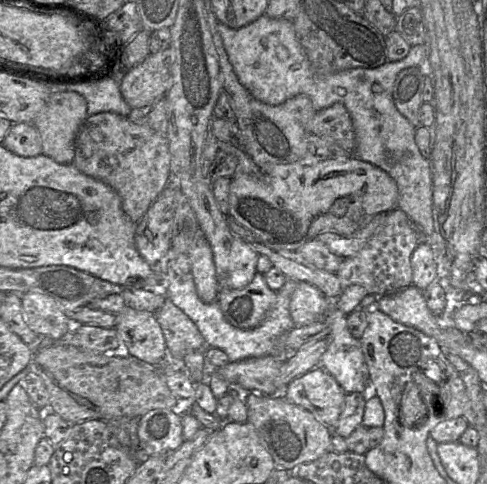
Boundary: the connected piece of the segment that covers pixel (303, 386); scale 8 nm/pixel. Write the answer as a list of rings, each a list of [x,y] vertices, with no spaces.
[[[322,367],[296,377],[281,393],[331,430],[337,425],[346,397],[335,378]]]

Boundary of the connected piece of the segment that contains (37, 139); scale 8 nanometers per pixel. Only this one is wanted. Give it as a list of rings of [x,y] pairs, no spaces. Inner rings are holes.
[[[33,123],[12,124],[1,145],[21,157],[42,154],[41,137]]]

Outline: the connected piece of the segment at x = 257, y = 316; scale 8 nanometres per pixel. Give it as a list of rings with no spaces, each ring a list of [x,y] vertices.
[[[256,273],[253,280],[242,289],[221,287],[218,294],[218,303],[228,323],[232,326],[247,330],[260,325],[276,302],[276,291],[267,285],[264,275]]]

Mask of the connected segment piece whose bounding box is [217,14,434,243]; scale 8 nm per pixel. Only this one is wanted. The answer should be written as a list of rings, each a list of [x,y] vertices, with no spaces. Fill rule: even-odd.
[[[266,14],[239,29],[232,29],[218,22],[229,62],[239,82],[253,95],[253,97],[269,105],[279,105],[286,100],[299,95],[309,96],[316,111],[330,107],[334,103],[342,103],[350,114],[356,140],[353,155],[384,170],[397,184],[397,206],[415,224],[419,233],[419,243],[430,241],[434,234],[432,215],[432,178],[431,163],[420,153],[415,143],[415,127],[398,111],[393,101],[393,87],[400,71],[408,67],[426,67],[428,46],[425,44],[412,46],[405,58],[396,62],[385,62],[376,68],[352,68],[328,75],[319,75],[313,70],[311,63],[299,43],[293,21],[281,18],[271,18]],[[373,84],[381,87],[380,92],[372,90]]]

